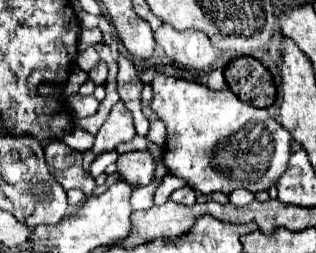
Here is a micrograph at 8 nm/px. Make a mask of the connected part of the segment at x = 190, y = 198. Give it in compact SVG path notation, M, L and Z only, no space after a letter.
M184 186L180 190L176 190L172 196L170 196L172 202L178 202L178 204L186 204L186 206L192 206L196 204L196 192L190 188L190 186Z

